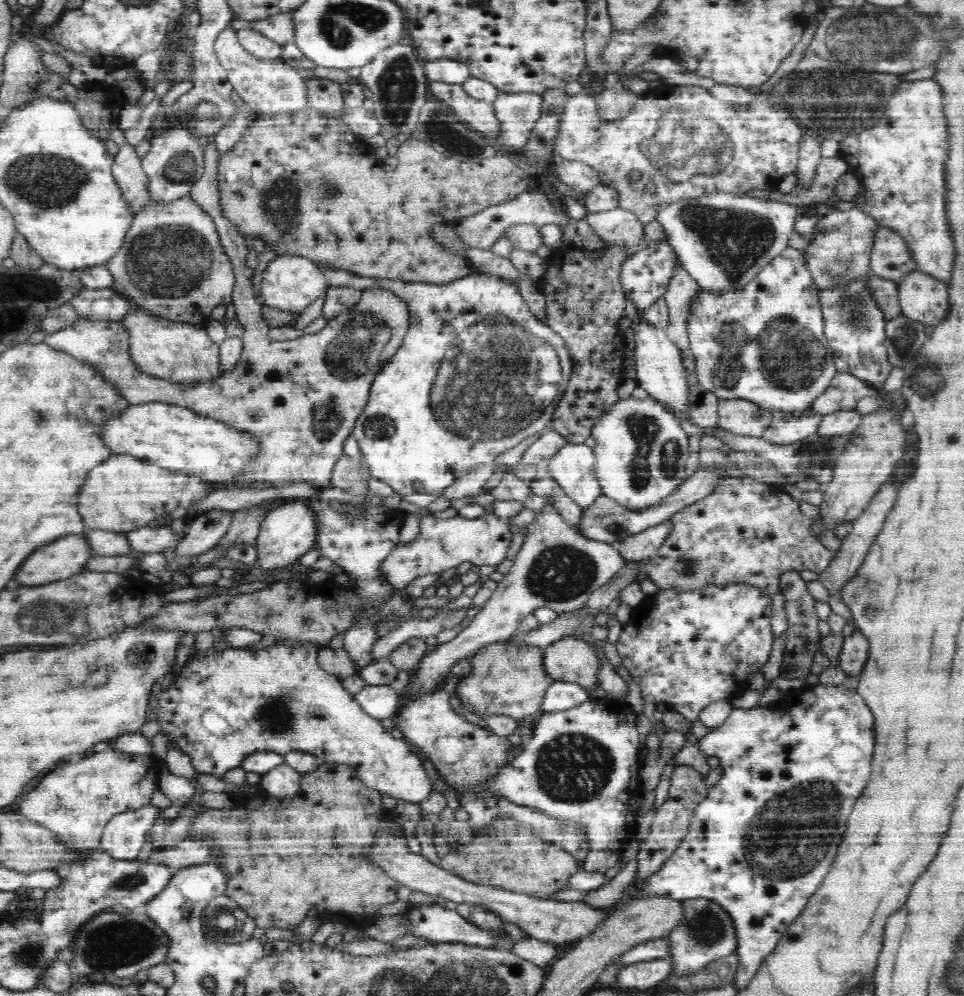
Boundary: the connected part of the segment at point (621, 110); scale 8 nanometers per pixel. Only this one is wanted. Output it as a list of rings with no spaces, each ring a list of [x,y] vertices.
[[[613,90],[604,91],[594,95],[594,103],[596,103],[596,113],[599,120],[605,124],[616,122],[616,120],[624,119],[636,102],[638,95],[630,90]]]

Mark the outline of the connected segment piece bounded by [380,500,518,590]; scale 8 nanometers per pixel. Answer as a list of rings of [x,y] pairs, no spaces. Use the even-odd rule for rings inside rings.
[[[512,500],[498,501],[491,515],[477,519],[465,519],[461,516],[449,519],[423,517],[421,520],[421,533],[415,543],[401,545],[381,562],[380,574],[393,589],[403,589],[418,576],[441,573],[452,567],[458,567],[464,561],[474,565],[498,565],[506,558],[510,548],[513,534],[508,524],[514,517],[516,505]]]

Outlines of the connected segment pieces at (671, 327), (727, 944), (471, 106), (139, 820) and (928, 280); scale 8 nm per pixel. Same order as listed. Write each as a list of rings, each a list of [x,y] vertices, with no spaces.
[[[673,249],[670,253],[675,258],[675,268],[672,271],[672,278],[666,286],[664,294],[669,308],[669,323],[665,326],[665,331],[669,339],[681,351],[689,348],[689,336],[686,331],[686,312],[690,300],[694,300],[698,292],[699,284],[694,277],[682,267]]]
[[[706,899],[683,901],[686,907],[686,923],[670,933],[667,938],[674,946],[676,970],[674,975],[690,975],[706,964],[725,955],[733,955],[737,948],[734,925],[726,911]]]
[[[429,83],[431,95],[444,101],[452,112],[460,114],[460,124],[468,124],[473,132],[480,132],[485,137],[499,142],[503,139],[504,127],[496,115],[493,102],[478,100],[470,96],[461,84]]]
[[[148,804],[114,816],[101,834],[99,850],[116,860],[136,860],[161,812],[162,808]]]
[[[917,269],[902,276],[896,296],[902,315],[925,325],[938,324],[948,312],[946,284]]]

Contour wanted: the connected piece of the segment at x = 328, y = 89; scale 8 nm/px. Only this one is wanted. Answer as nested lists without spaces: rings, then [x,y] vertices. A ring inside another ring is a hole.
[[[312,77],[304,80],[307,112],[338,119],[338,110],[344,106],[339,83],[328,78]]]

